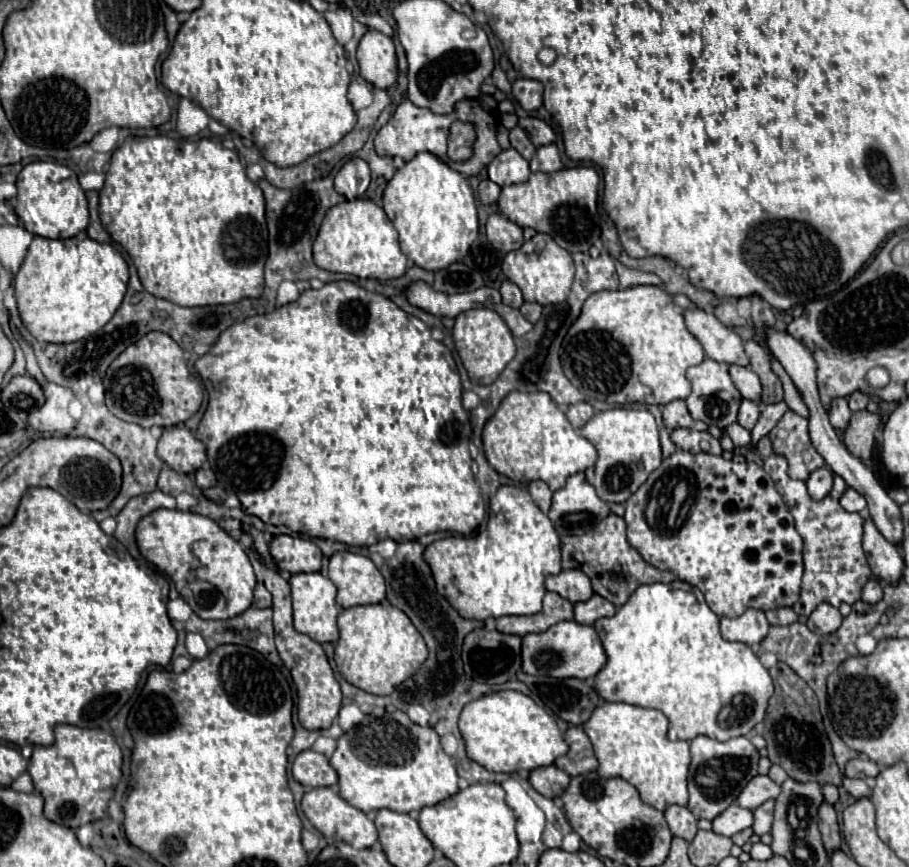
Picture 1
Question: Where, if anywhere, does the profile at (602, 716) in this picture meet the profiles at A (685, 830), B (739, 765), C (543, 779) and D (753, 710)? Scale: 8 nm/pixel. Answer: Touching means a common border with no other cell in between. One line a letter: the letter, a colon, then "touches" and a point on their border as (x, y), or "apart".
A: touches (674, 804)
B: touches (687, 774)
C: apart
D: touches (650, 708)

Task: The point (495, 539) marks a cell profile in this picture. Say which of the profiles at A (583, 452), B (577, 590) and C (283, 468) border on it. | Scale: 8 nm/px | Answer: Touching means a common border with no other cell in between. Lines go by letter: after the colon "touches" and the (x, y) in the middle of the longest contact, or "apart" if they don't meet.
A: touches (516, 483)
B: touches (547, 576)
C: touches (466, 535)

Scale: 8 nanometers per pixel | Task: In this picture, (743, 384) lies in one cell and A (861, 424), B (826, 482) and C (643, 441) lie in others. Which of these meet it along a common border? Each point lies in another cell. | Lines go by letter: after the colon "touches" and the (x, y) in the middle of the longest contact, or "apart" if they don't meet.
A: apart
B: apart
C: apart

